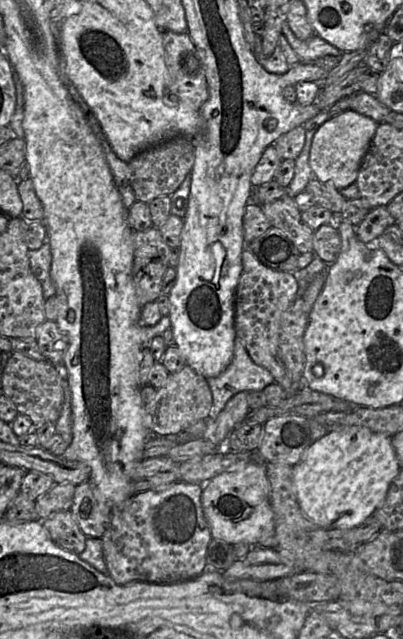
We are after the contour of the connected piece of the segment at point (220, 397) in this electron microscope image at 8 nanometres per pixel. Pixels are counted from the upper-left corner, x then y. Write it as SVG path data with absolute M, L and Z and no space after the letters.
M237 336L234 341L234 353L230 364L220 375L217 377L208 378L207 381L212 393L213 405L208 415L209 419L205 420L205 431L208 427L208 421L216 421L220 412L224 409L230 398L241 391L263 391L266 386L274 383L274 377L266 368L254 363L249 356L242 340Z

